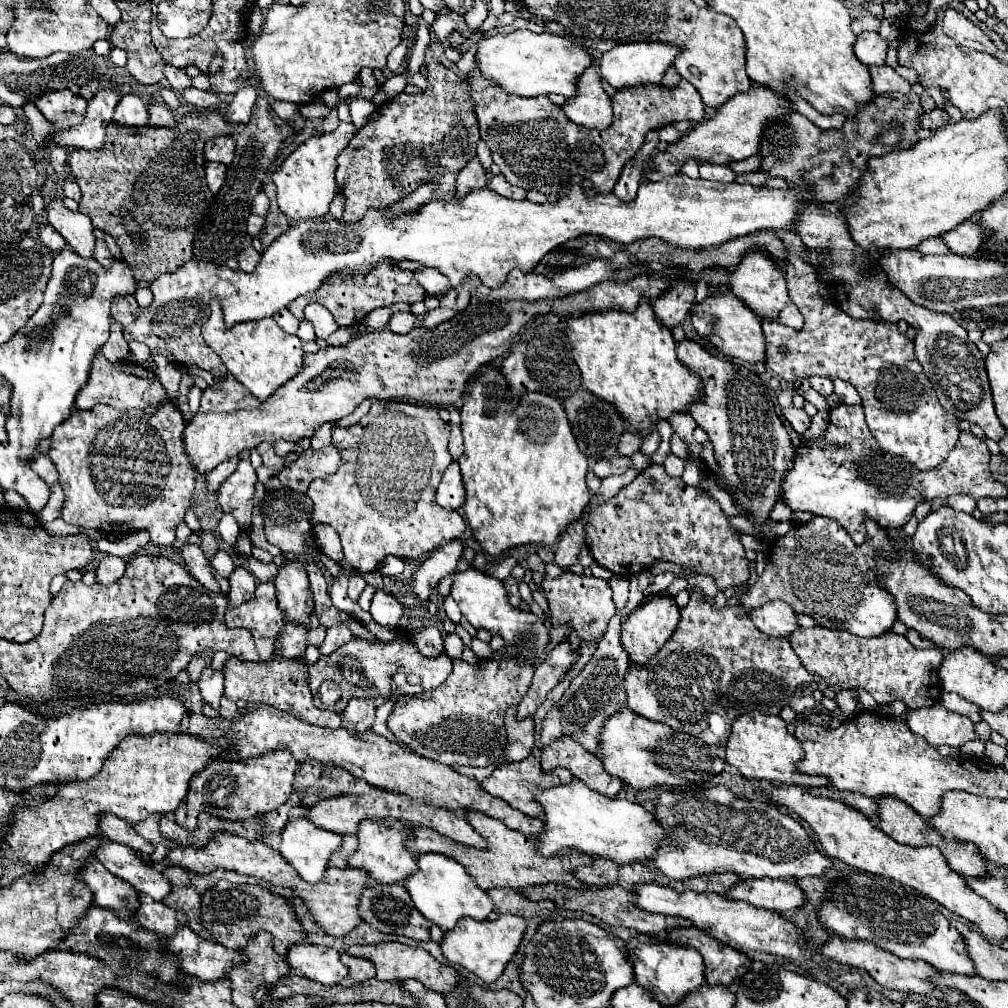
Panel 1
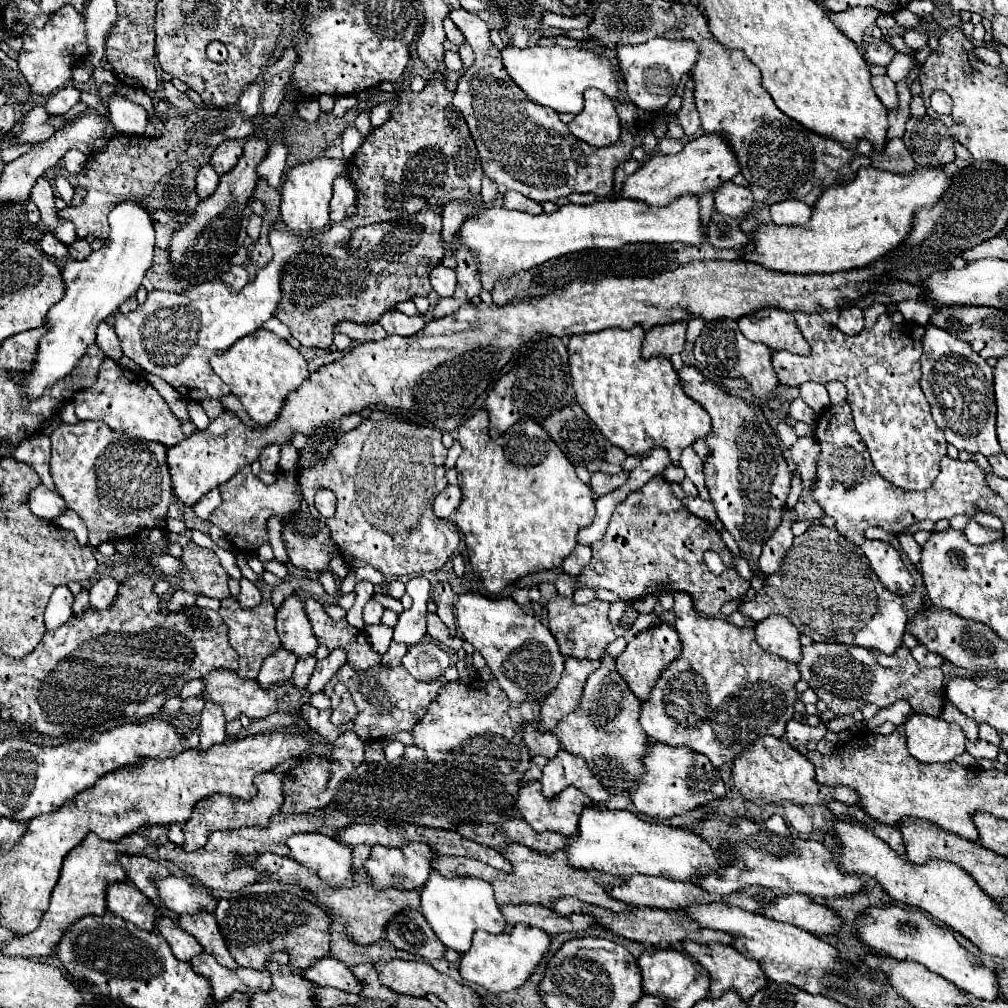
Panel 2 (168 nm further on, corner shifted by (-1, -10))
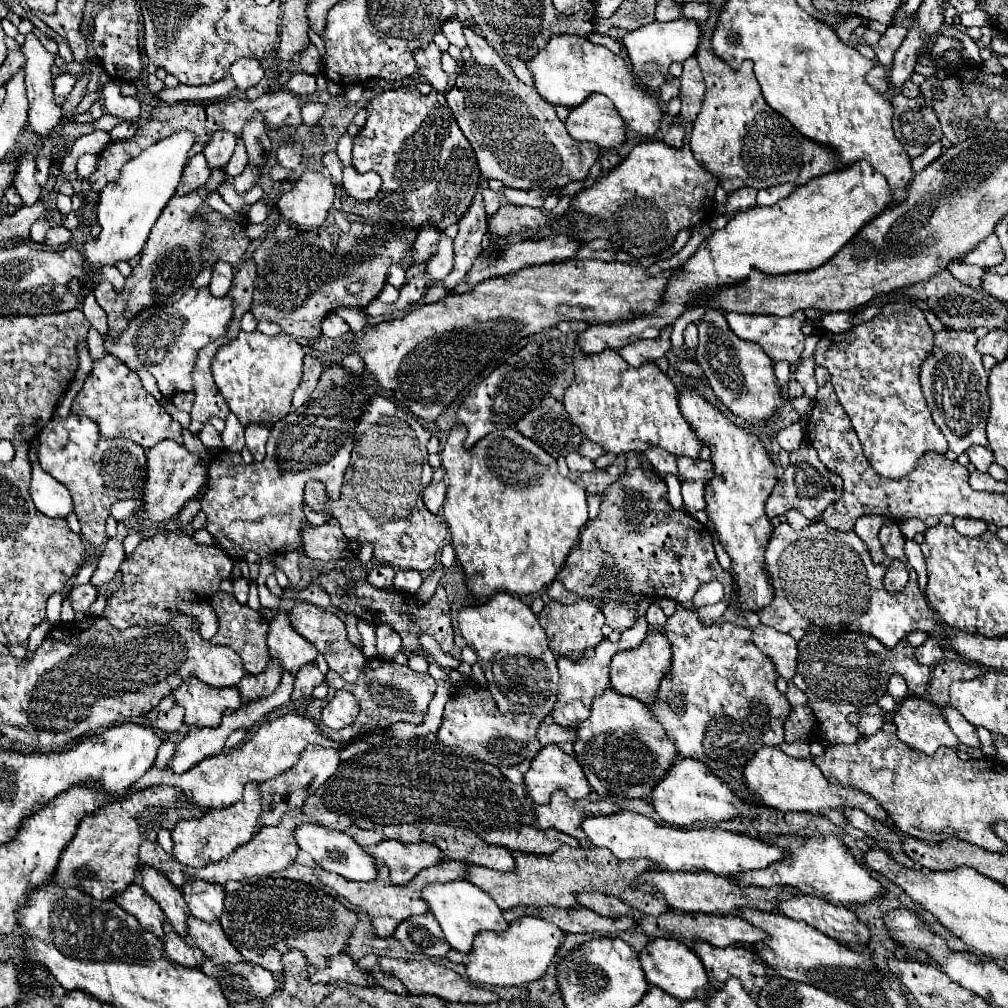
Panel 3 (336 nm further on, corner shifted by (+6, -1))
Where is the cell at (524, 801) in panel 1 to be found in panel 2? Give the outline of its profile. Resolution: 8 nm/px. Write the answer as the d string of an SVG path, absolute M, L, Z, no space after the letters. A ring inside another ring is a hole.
M533 780L533 782L519 786L519 792L515 796L515 806L523 814L523 818L531 824L531 828L535 832L553 830L553 832L559 832L563 836L573 836L577 822L579 822L579 816L581 816L581 808L595 806L595 802L587 794L583 794L579 788L573 788L573 786L567 786L563 792L559 792L555 798L549 800L541 794L541 782Z

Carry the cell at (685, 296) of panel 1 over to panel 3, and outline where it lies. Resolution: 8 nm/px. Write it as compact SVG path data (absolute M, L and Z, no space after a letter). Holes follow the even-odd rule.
M666 327L664 331L660 331L658 339L636 341L636 343L630 343L626 347L620 347L618 355L632 367L640 367L642 363L656 361L656 359L664 357L672 347L670 345L670 331L672 331L672 327Z

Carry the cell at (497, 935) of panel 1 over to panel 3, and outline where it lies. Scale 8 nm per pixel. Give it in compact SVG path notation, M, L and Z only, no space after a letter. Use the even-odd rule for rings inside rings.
M520 917L504 933L480 933L474 941L474 949L468 953L466 973L476 985L512 987L532 983L544 977L558 947L564 943L566 933L550 921L540 917Z

